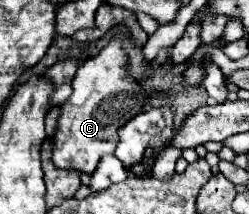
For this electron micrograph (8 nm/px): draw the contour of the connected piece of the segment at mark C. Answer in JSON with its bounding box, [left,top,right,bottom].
[53,35,143,173]

